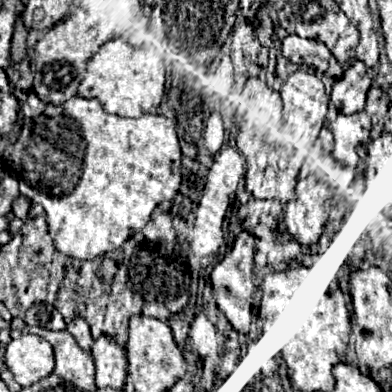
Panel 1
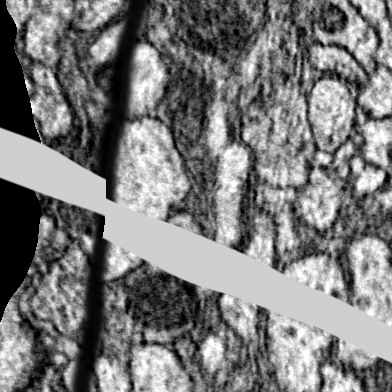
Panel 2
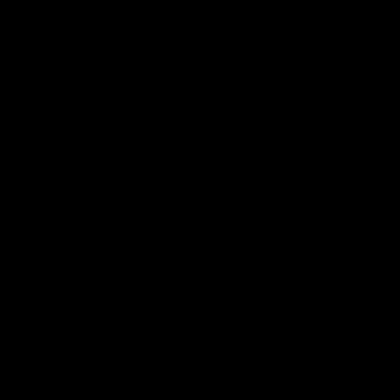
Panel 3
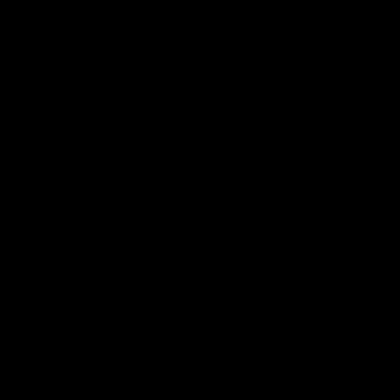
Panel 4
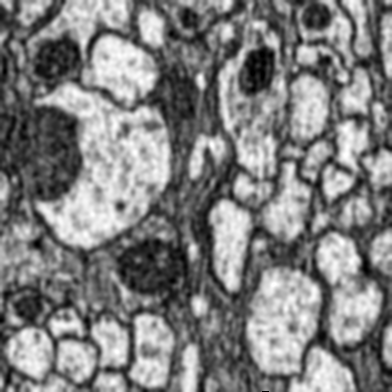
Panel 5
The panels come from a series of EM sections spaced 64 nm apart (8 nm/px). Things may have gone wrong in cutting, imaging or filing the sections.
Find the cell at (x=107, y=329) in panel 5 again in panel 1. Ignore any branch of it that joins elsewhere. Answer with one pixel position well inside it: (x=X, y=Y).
(x=110, y=360)

